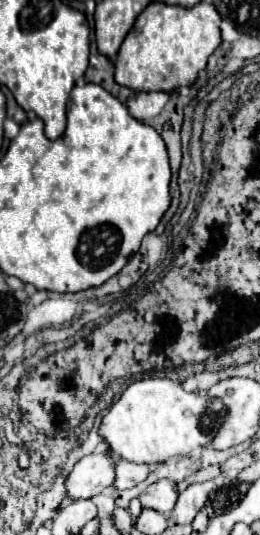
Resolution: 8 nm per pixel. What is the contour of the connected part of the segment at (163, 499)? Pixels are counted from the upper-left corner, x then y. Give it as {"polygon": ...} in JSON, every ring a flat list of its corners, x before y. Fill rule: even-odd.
{"polygon":[[158,480,140,494,140,502,142,506,156,508,158,512,164,512,168,516,176,504,176,496,178,492,172,480]]}

